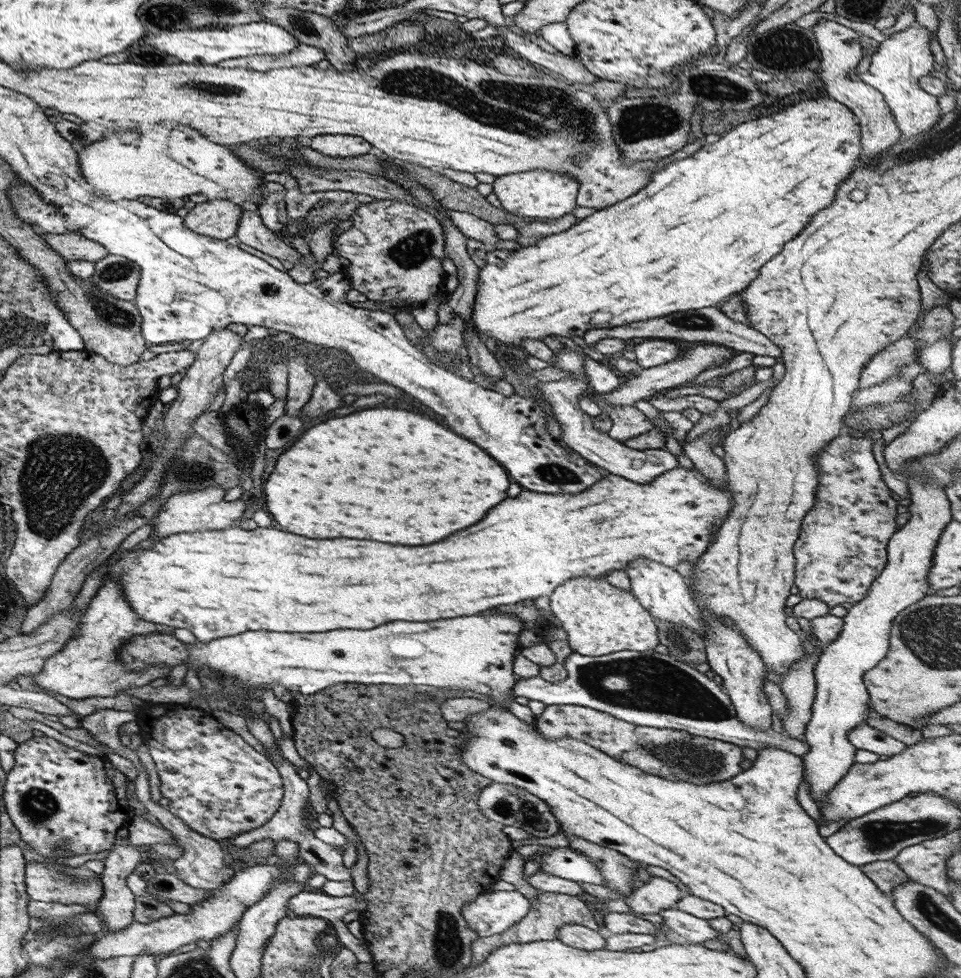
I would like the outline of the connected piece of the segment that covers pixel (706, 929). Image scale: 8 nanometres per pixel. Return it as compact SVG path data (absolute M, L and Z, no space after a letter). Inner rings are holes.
M670 908L658 914L663 917L665 928L670 928L675 934L683 937L687 944L702 946L707 940L723 939L725 943L729 941L731 934L722 935L716 932L706 920Z

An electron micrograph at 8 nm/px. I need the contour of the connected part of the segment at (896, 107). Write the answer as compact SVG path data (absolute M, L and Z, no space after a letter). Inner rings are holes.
M917 22L900 32L890 34L888 39L879 42L867 71L858 75L860 82L865 82L881 93L899 129L900 137L913 137L931 129L941 116L937 108L937 98L923 92L918 84L919 77L927 75L934 64L929 48L929 34Z

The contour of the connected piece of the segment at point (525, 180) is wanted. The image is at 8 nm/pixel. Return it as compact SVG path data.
M549 170L513 172L513 174L498 176L491 183L492 193L505 211L539 220L561 218L561 216L569 214L576 206L578 185L575 178L571 178L569 174L559 174L559 172L549 172Z

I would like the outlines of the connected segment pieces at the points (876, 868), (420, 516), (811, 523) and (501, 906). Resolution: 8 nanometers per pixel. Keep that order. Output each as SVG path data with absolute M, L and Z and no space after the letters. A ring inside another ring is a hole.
M893 859L875 861L861 866L860 870L881 893L887 896L891 895L897 886L907 883L909 880Z
M371 408L371 410L361 410L353 412L341 418L331 418L327 422L315 424L313 428L305 430L301 438L277 458L273 472L263 484L265 500L267 500L267 512L273 516L273 520L281 526L283 532L293 532L299 536L309 536L309 538L357 538L357 540L377 540L377 542L387 542L387 544L401 544L401 546L417 546L417 544L433 544L437 540L443 540L445 536L451 536L457 530L463 530L475 522L479 522L487 510L491 510L495 504L499 504L507 494L507 472L495 464L485 452L481 452L479 446L471 444L469 440L441 428L429 418L423 418L419 414L407 412L407 410L395 410L395 408Z
M839 436L829 440L827 445L823 445L814 454L818 476L813 506L809 507L802 518L799 535L792 548L795 559L794 584L802 599L813 598L825 602L828 607L843 602L852 605L865 596L872 580L885 566L886 546L890 537L898 530L895 524L897 501L891 498L891 491L881 479L881 472L871 452L873 444L868 436Z
M517 891L482 892L461 906L461 915L477 938L499 935L523 919L529 902Z

